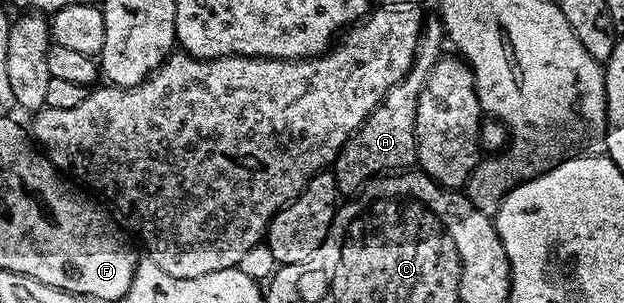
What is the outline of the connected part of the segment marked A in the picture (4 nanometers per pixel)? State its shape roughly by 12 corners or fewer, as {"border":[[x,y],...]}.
{"border":[[426,17],[411,72],[337,153],[331,173],[353,196],[417,160],[415,112],[443,57],[440,17]]}

